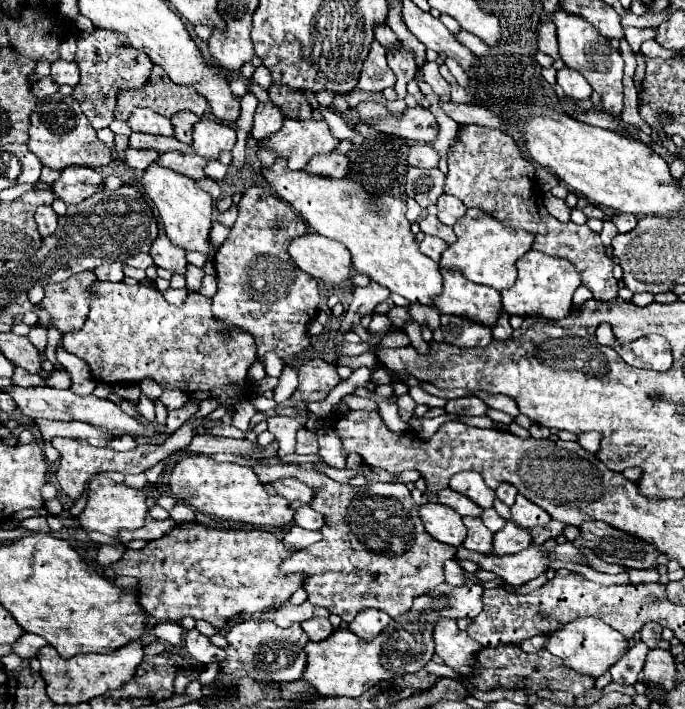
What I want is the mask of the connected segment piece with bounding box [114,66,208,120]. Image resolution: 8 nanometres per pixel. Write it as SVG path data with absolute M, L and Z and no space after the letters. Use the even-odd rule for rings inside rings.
M154 66L154 70L152 70L152 76L150 76L150 82L142 88L142 90L124 90L124 92L120 92L120 98L118 98L118 104L116 104L116 108L114 108L114 118L116 120L126 120L130 114L132 114L132 110L134 108L150 108L150 110L154 110L156 114L160 114L160 116L166 116L166 118L170 118L170 116L174 116L176 112L180 112L180 110L190 110L190 112L194 112L196 116L204 116L206 114L206 110L208 110L208 102L204 100L204 98L200 98L192 88L188 88L188 86L178 86L178 84L174 84L166 74L164 74L164 68L160 68L160 66Z

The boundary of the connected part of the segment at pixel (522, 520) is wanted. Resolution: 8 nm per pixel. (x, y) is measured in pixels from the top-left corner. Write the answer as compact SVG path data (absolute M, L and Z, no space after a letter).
M522 494L516 496L516 502L510 510L512 510L512 520L522 528L546 526L550 522L550 516L544 510L540 510L540 506L528 502Z

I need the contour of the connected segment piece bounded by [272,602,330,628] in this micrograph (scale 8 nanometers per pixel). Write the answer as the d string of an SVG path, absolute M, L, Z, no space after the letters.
M286 602L284 606L280 606L276 612L274 612L274 624L278 624L280 628L288 628L292 626L294 622L304 622L304 620L310 620L312 616L330 616L328 610L324 608L316 608L312 606L310 602L304 602L300 606L292 606L290 602Z

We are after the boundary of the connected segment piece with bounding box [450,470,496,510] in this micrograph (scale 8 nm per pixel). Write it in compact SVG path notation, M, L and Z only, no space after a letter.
M474 470L472 472L458 472L458 474L454 474L452 480L450 480L450 488L454 492L464 494L472 502L476 502L482 510L492 508L494 498L496 498L496 492L492 488L488 488L484 484L482 476L478 472L474 472Z

